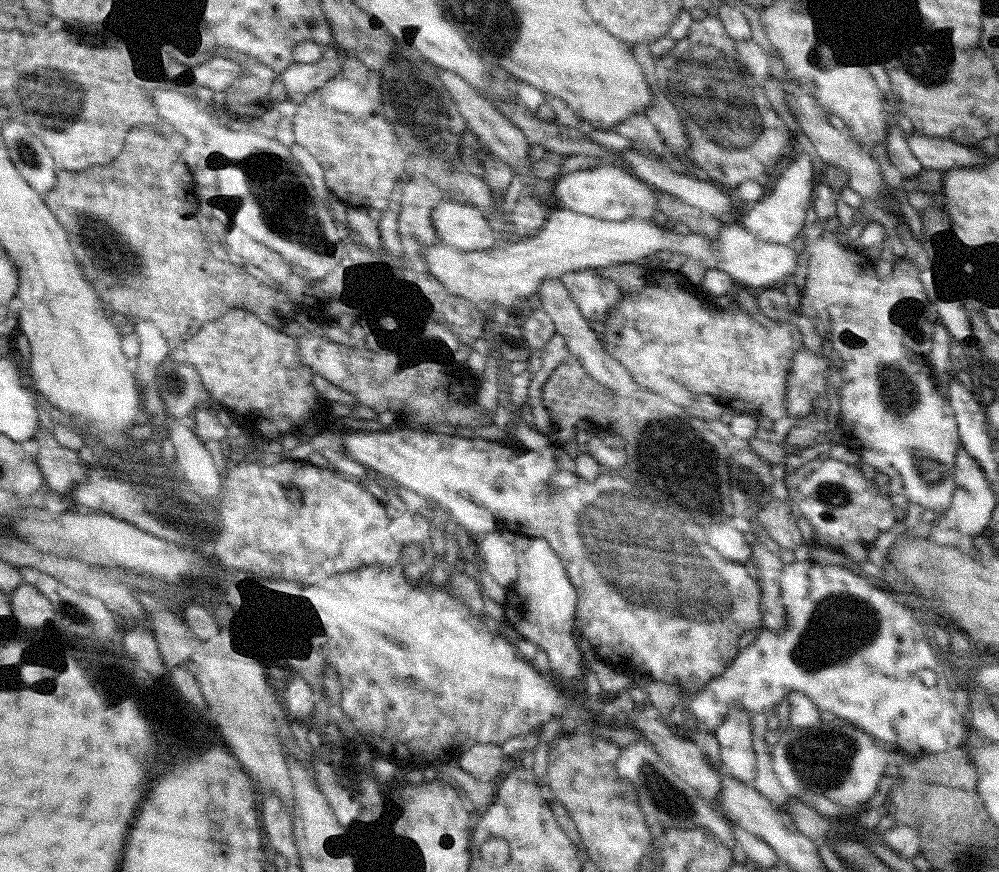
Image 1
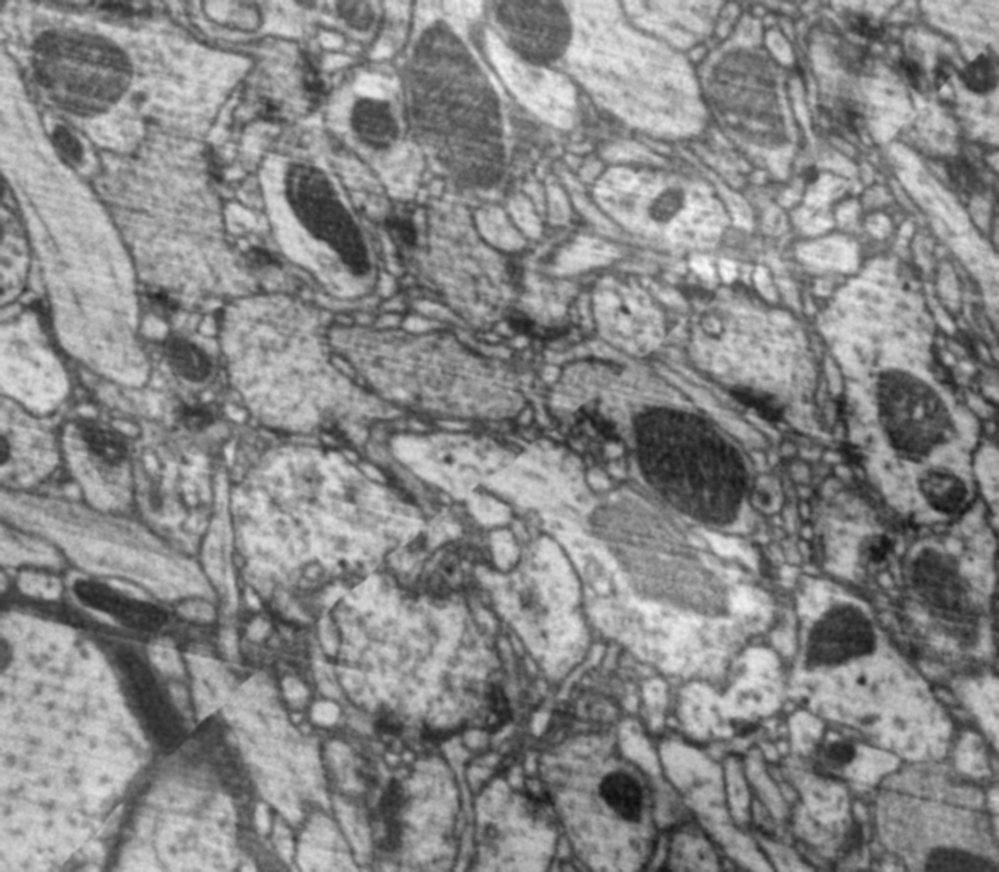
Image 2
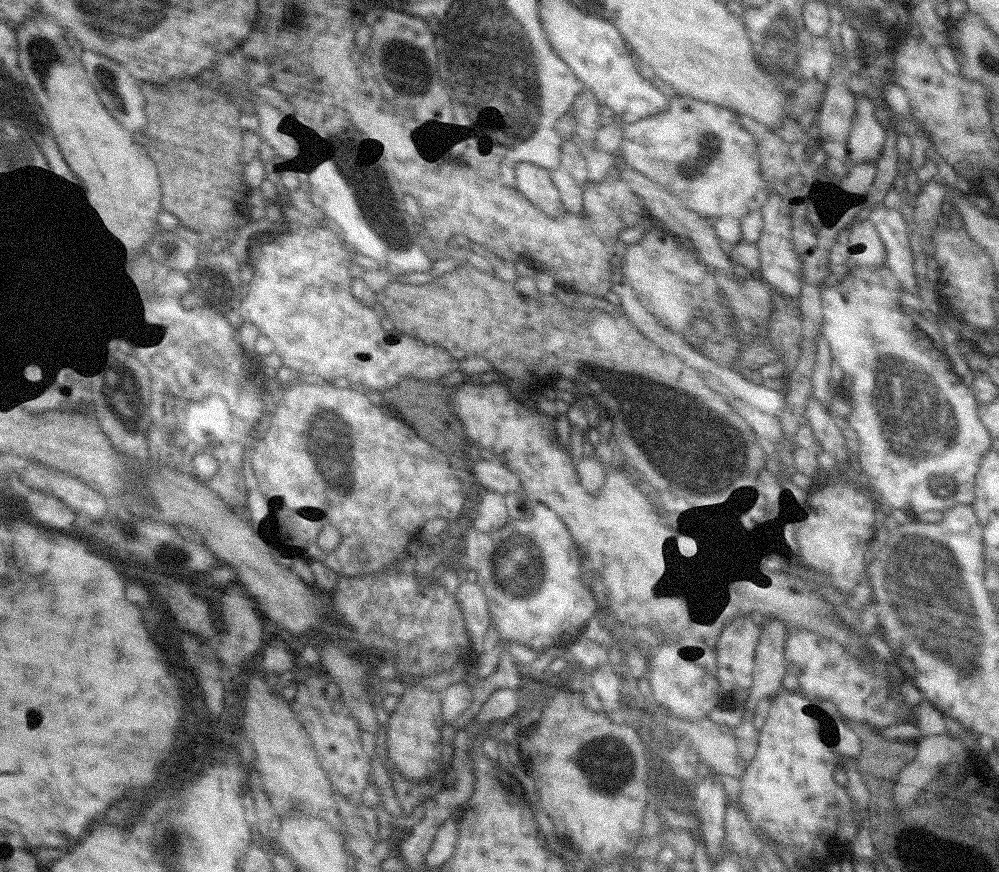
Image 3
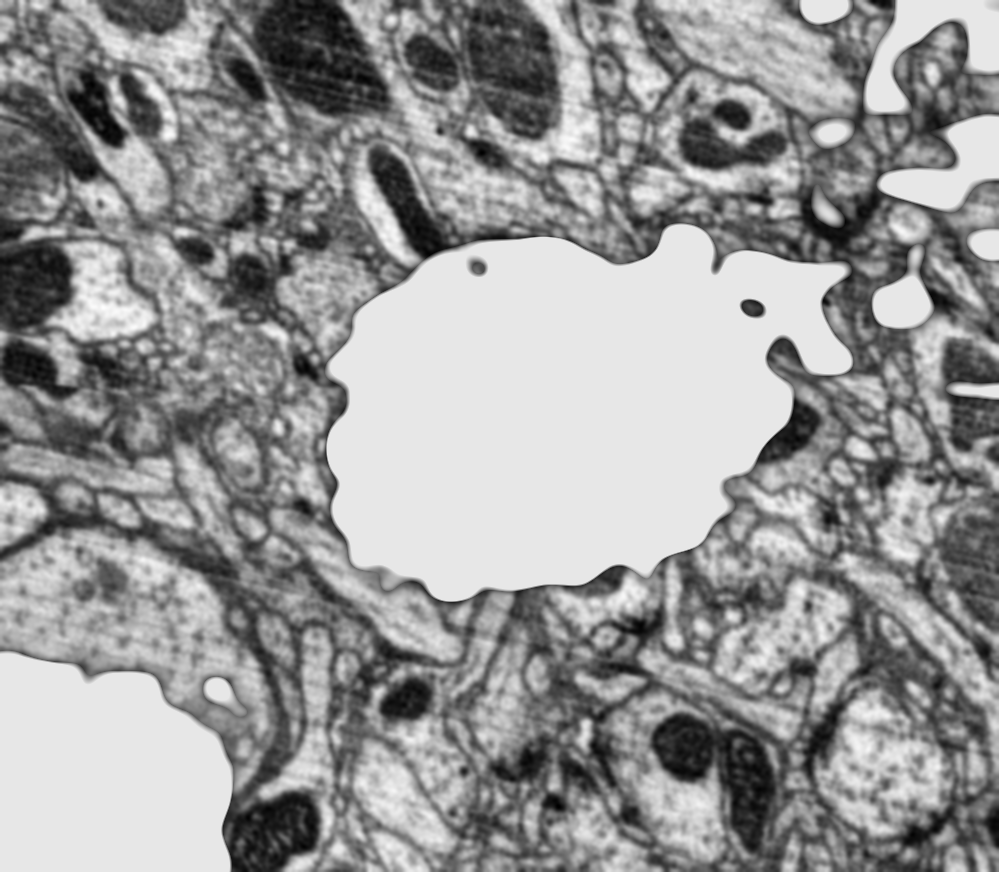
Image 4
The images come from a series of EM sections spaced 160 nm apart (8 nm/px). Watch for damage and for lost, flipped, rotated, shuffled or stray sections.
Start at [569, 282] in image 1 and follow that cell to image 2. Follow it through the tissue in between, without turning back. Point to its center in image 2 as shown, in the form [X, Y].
[625, 313]

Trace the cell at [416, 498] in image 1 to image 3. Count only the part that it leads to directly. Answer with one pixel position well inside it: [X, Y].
[494, 476]

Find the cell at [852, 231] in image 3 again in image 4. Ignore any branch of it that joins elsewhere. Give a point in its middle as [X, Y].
[911, 226]

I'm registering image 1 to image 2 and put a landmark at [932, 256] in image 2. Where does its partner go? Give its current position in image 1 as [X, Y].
[888, 254]

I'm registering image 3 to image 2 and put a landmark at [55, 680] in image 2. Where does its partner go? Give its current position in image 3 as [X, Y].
[61, 606]

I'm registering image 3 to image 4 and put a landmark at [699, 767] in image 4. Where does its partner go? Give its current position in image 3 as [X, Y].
[620, 786]

